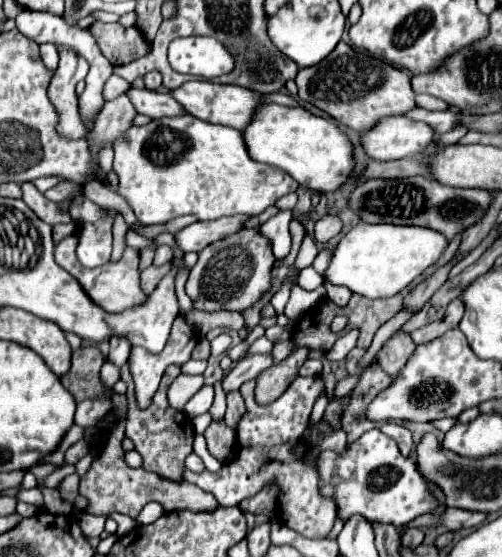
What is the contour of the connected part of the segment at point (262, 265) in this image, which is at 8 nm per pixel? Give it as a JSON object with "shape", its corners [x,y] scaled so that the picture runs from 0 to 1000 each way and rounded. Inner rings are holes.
{"shape":[[[518,409],[474,413],[402,449],[394,456],[390,478],[378,485],[371,506],[371,528],[382,535],[390,557],[466,557],[486,560],[506,549],[526,524],[542,517],[542,481],[546,481],[542,434],[518,420]]]}

